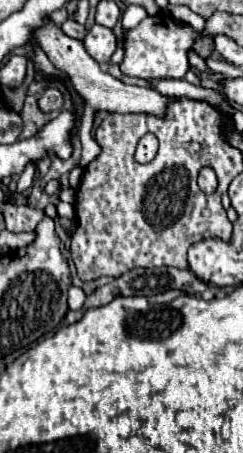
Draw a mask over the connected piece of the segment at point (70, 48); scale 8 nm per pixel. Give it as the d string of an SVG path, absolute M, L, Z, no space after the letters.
M45 19L45 27L37 31L35 43L45 51L45 55L51 59L51 63L65 71L69 75L69 81L73 89L85 99L85 109L81 117L81 127L79 127L79 141L83 145L83 155L81 155L81 167L87 167L99 153L101 147L91 139L91 127L93 127L93 115L95 111L119 111L119 113L129 113L129 111L143 111L143 113L153 113L153 115L163 115L163 109L169 101L169 97L161 97L157 91L151 87L137 87L137 85L125 85L107 71L101 71L99 63L85 51L83 41L71 39L63 33L63 29L53 23L51 19Z

